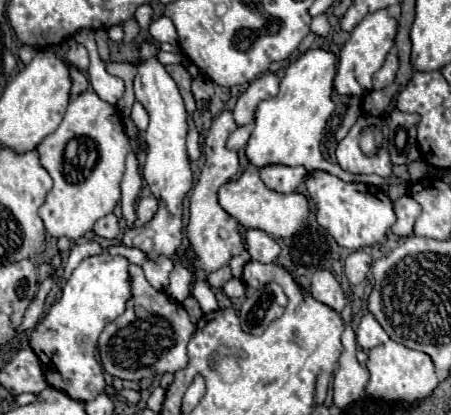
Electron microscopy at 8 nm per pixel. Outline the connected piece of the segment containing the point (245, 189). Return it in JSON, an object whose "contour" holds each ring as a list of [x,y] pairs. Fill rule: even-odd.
{"contour":[[[247,165],[247,169],[241,173],[241,177],[223,183],[219,187],[217,199],[219,199],[219,205],[223,205],[223,209],[231,217],[237,219],[239,225],[243,225],[245,229],[265,231],[267,235],[271,235],[275,239],[279,239],[279,237],[291,237],[293,233],[297,233],[305,225],[305,219],[309,215],[307,197],[303,197],[299,193],[279,195],[279,193],[267,189],[263,185],[261,177],[257,175],[257,169],[253,165]]]}

